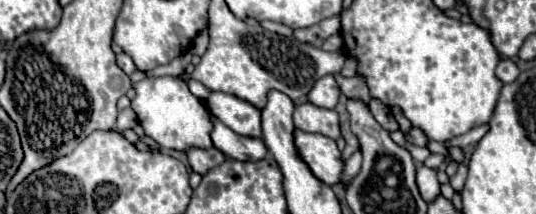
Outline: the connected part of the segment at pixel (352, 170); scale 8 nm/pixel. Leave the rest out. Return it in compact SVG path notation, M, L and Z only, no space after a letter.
M355 151L349 159L347 159L347 165L345 165L345 177L343 177L343 183L349 185L349 181L359 173L361 169L361 151Z

